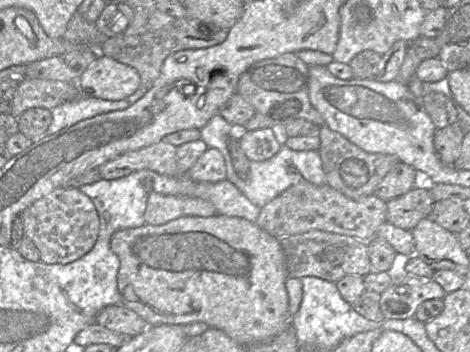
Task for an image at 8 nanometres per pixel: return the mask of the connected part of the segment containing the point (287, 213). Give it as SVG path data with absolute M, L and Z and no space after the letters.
M302 180L261 207L256 225L276 238L321 230L369 241L385 222L387 204L375 194L352 199L328 184L315 185Z

